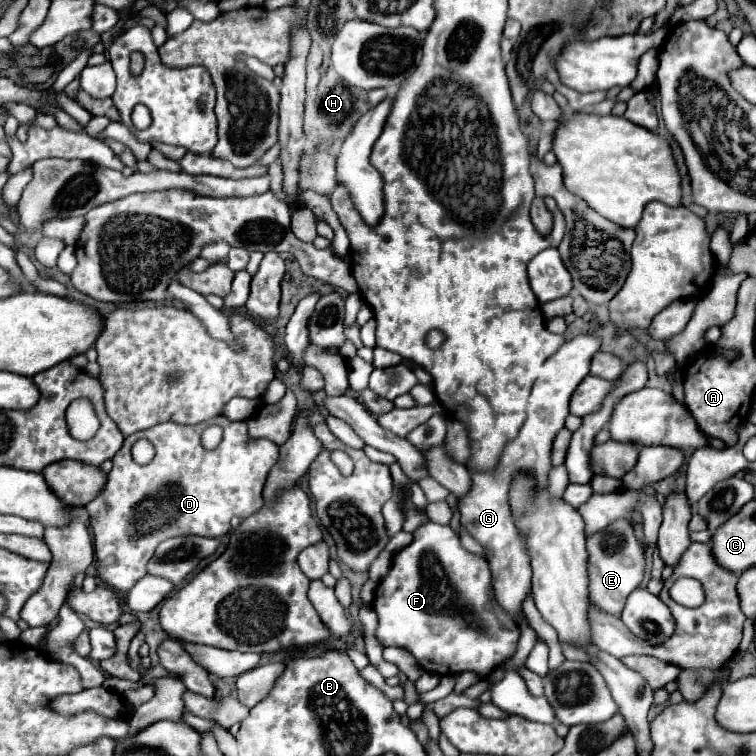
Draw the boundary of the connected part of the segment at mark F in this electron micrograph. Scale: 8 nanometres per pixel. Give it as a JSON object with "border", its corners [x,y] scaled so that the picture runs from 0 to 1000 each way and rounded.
{"border":[[[563,690],[550,698],[548,714],[521,735],[521,749],[516,751],[513,762],[500,770],[492,802],[503,820],[497,836],[500,847],[508,854],[537,857],[563,889],[582,894],[627,889],[635,897],[643,897],[653,884],[664,881],[680,868],[688,844],[688,831],[653,791],[643,738],[614,728],[606,706],[595,696],[577,690]]]}

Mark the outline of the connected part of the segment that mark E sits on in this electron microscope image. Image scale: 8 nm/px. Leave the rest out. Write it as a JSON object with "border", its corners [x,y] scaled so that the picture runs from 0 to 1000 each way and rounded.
{"border":[[[817,688],[817,693],[812,690],[802,701],[778,709],[775,725],[780,733],[780,794],[794,810],[820,817],[831,786],[841,780],[852,765],[852,728],[828,688]]]}

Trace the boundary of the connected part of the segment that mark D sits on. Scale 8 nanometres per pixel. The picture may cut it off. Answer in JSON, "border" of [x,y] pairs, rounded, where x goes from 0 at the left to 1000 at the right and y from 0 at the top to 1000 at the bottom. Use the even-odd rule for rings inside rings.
{"border":[[[288,550],[283,556],[259,561],[259,563],[241,563],[230,558],[209,561],[204,566],[180,571],[164,582],[164,590],[148,606],[151,616],[143,627],[140,646],[111,672],[116,677],[116,696],[124,712],[124,730],[127,730],[127,762],[135,772],[146,775],[156,783],[169,783],[180,767],[193,762],[193,746],[204,735],[204,728],[212,717],[230,712],[230,709],[272,709],[272,712],[291,712],[304,701],[307,683],[325,685],[341,677],[349,667],[347,648],[357,619],[368,611],[368,587],[352,579],[328,582],[325,558],[302,556],[299,550]],[[275,563],[294,563],[296,577],[294,585],[283,595],[272,595],[265,587],[265,574]],[[185,579],[196,579],[206,595],[201,611],[185,616],[175,608],[175,587]]]}

